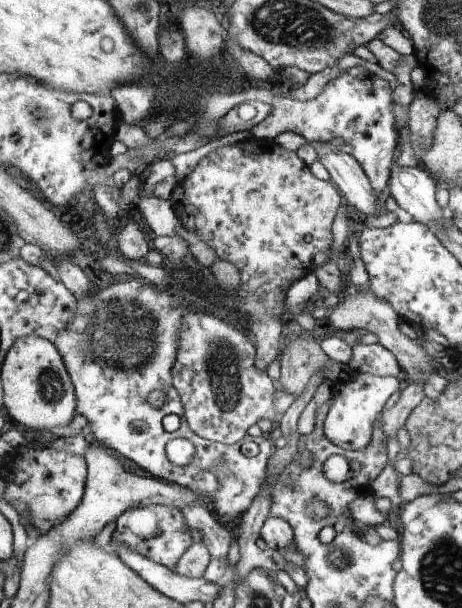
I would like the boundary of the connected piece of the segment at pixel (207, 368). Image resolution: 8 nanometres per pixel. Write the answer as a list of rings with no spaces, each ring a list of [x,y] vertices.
[[[211,310],[189,311],[184,316],[180,330],[180,345],[173,367],[175,388],[181,395],[184,411],[190,427],[201,437],[217,443],[232,445],[241,442],[249,432],[249,428],[260,418],[266,418],[277,426],[282,414],[278,414],[273,404],[273,394],[280,386],[267,376],[266,371],[260,371],[256,365],[258,348],[255,341],[236,330],[230,322],[225,322]]]

